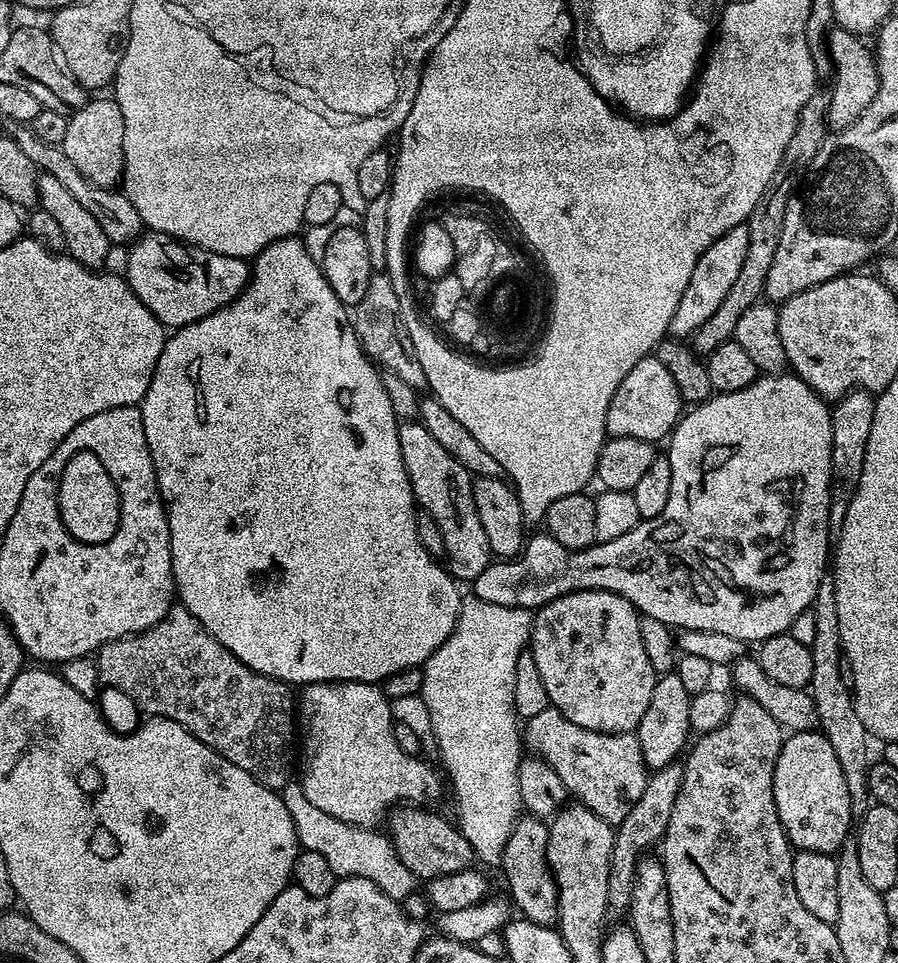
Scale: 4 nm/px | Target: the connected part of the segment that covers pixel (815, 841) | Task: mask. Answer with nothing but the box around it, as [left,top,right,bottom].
[774,732,854,854]

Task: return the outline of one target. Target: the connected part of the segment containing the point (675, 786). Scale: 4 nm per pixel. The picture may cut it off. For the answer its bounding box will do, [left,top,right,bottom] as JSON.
[608,763,683,913]

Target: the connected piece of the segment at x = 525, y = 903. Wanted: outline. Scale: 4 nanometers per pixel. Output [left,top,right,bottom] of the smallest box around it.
[502,815,559,927]

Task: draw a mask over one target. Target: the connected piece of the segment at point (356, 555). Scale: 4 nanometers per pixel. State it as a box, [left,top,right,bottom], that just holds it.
[138,236,462,686]

